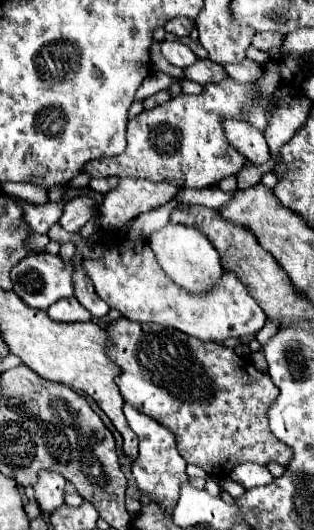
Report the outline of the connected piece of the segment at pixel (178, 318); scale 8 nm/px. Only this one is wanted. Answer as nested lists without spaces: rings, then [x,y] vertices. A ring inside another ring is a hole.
[[[125,239],[125,241],[121,241],[121,251],[117,247],[111,247],[103,253],[101,261],[83,261],[83,267],[93,281],[97,295],[109,307],[119,309],[123,317],[127,317],[131,321],[139,321],[139,323],[159,323],[165,327],[173,327],[173,329],[179,329],[201,341],[225,341],[227,337],[255,335],[265,325],[265,319],[267,319],[263,309],[257,305],[257,301],[249,295],[245,285],[233,273],[223,273],[219,285],[209,293],[189,295],[187,291],[183,291],[179,285],[175,285],[165,275],[165,271],[161,269],[161,265],[155,259],[155,253],[151,251],[151,247],[147,243],[143,243],[143,239],[133,239],[133,241]]]

